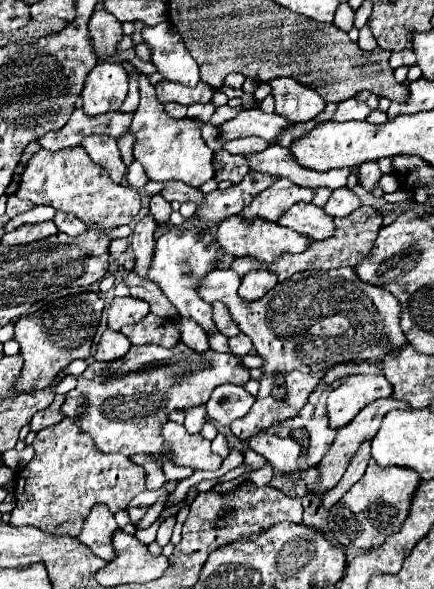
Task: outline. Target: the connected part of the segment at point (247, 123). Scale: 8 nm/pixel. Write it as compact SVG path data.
M259 108L255 110L241 110L237 118L219 126L219 142L227 144L229 140L243 138L243 136L261 136L265 140L273 140L291 128L293 122L287 122L279 114L265 114Z

